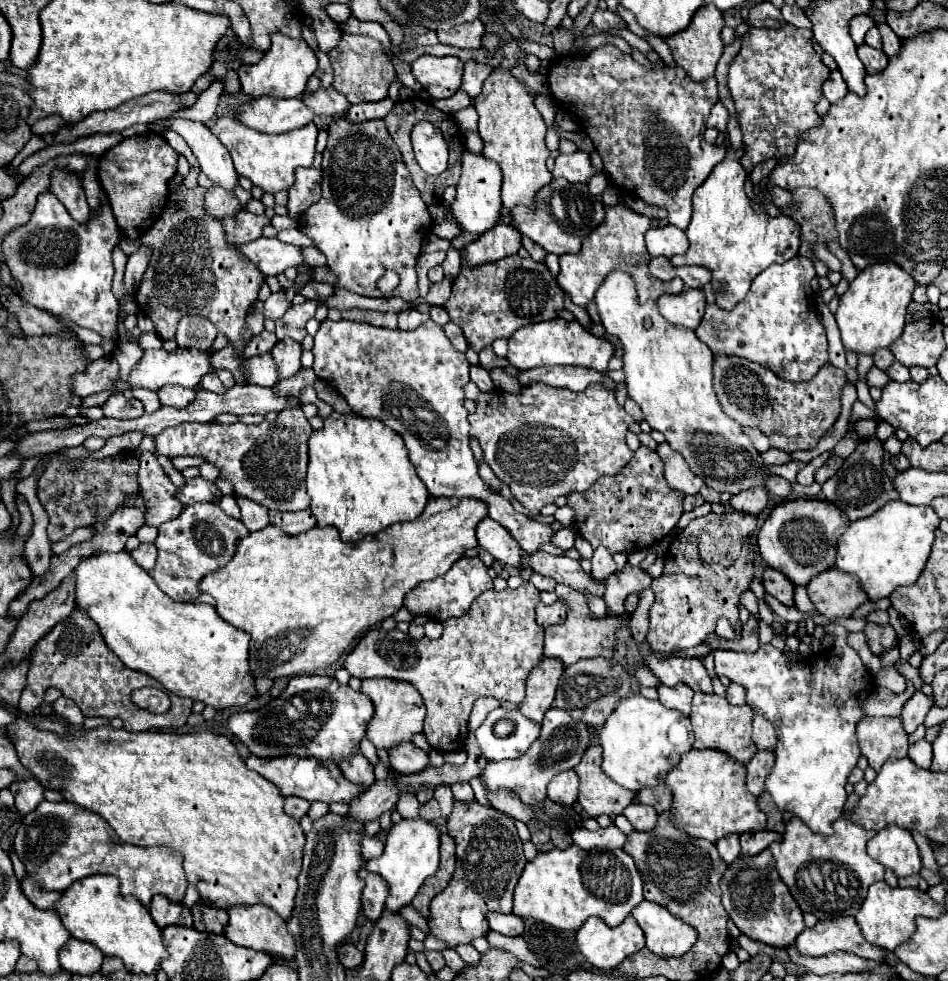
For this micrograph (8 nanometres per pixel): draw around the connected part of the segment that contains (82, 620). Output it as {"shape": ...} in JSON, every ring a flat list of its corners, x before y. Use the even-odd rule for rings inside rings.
{"shape":[[74,610,68,620,56,624,32,648,30,658,28,658,26,688,22,690,18,710,20,714,34,716,36,708,44,700,44,692,48,688,58,688,62,690,64,696,72,698,78,704,84,716,122,718,124,728,128,732,144,732,144,730,154,730,154,728,180,728,186,724,186,718,192,712,192,700,172,696,170,698,172,706,166,714,152,714,152,712,138,708,130,700,130,694,144,686,154,686,154,688,164,690,164,686,160,686,160,682,154,680,152,676,146,676,144,672,130,670,128,666,124,666,122,660,114,656,110,648,106,648,94,622,84,612]]}

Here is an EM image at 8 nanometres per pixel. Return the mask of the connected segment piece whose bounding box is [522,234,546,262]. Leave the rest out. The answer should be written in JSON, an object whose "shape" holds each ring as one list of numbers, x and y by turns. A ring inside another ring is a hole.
{"shape":[[522,234,522,246,530,252,530,256,536,260,536,262,544,262,544,256,546,256,546,250,542,246,538,246,536,242,532,242,528,236]]}

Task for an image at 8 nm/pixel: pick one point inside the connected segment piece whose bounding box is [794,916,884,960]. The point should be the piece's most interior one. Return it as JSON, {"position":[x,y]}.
{"position":[828,936]}

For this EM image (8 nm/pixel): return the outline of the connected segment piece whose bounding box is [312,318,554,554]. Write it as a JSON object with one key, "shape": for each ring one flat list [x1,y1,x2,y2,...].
{"shape":[[324,320,320,324,318,334,314,336,314,372,318,378,322,378,328,386,336,388,346,402,352,406,352,410,358,416,364,418,376,418,382,420,388,428,398,432,404,438,404,444,408,448,410,462,414,464,420,480,426,484,428,492,432,496,456,496,456,498,478,498,488,504,488,516,496,522,500,522,516,540,518,544,528,552,536,552,540,544,550,542,552,528,540,522,530,520,528,516,516,512,512,504,498,492,494,492,478,474,478,464,474,460,474,454,470,450,470,424,468,424,468,412,464,408,464,390,462,386,470,380,470,362,462,352,456,352,452,348,452,342,448,336,444,336,444,330,440,324,428,320,416,330,388,330,388,328,376,328,370,324,360,322,332,322]]}

